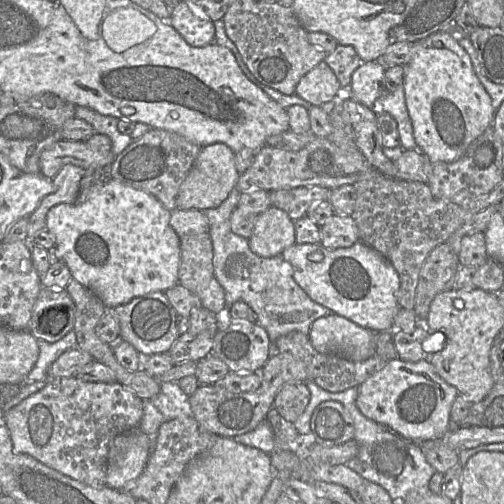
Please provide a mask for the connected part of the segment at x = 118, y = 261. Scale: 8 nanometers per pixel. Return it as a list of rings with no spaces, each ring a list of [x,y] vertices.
[[[110,178],[106,182],[94,183],[89,188],[82,190],[76,203],[61,203],[52,207],[46,216],[46,229],[55,237],[55,245],[56,249],[60,252],[60,259],[67,264],[72,277],[98,296],[106,308],[115,308],[130,302],[135,297],[142,296],[150,292],[165,292],[167,289],[179,283],[178,272],[181,239],[170,224],[170,217],[171,211],[152,194],[128,186],[119,180]]]

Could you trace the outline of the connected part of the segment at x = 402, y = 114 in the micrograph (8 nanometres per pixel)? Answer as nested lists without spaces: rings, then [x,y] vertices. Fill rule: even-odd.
[[[403,84],[393,92],[386,92],[375,103],[375,110],[378,113],[388,113],[396,120],[401,147],[404,150],[418,149],[414,138],[412,121],[405,102]]]

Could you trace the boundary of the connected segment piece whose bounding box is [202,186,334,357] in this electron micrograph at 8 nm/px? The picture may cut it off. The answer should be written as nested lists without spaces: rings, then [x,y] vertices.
[[[235,186],[228,197],[216,208],[204,209],[202,212],[207,216],[210,224],[209,234],[213,245],[214,274],[225,291],[225,308],[229,309],[236,301],[247,303],[256,314],[256,323],[262,326],[270,339],[269,356],[279,354],[275,343],[277,339],[292,331],[300,331],[309,335],[312,323],[320,317],[334,314],[329,308],[315,302],[298,285],[293,275],[293,266],[283,259],[282,255],[264,258],[253,253],[249,247],[247,238],[236,235],[230,226],[230,217],[233,210],[238,206],[241,191]]]

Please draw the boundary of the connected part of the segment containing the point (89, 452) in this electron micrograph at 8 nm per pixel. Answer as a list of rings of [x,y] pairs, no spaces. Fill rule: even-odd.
[[[75,377],[48,378],[47,385],[4,414],[13,447],[44,465],[92,487],[106,486],[107,458],[111,441],[119,434],[139,427],[143,400],[119,382],[84,382]]]

